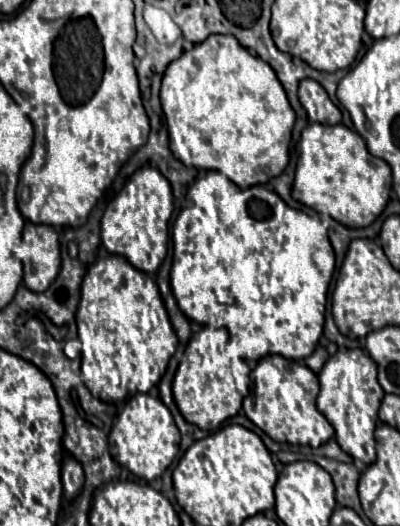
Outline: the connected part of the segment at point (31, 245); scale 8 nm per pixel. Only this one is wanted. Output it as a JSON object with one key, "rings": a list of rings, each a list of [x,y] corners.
{"rings":[[[27,223],[17,249],[23,263],[23,283],[35,293],[43,293],[59,273],[61,253],[59,235],[49,225]]]}

